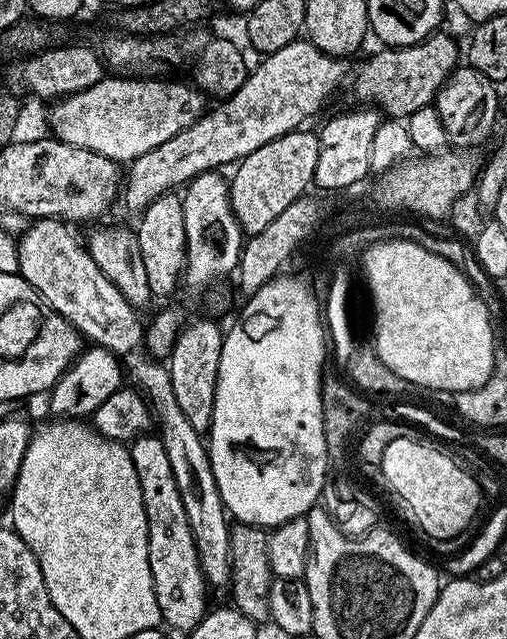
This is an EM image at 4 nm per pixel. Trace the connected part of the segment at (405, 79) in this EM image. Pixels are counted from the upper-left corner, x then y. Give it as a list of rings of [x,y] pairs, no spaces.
[[[436,32],[423,42],[412,46],[397,46],[394,48],[379,48],[372,58],[367,58],[355,70],[355,75],[350,75],[351,94],[356,98],[356,103],[370,104],[378,108],[384,115],[395,120],[406,120],[418,109],[432,105],[441,84],[455,71],[455,67],[461,62],[461,46],[458,46],[449,35],[444,32]]]

